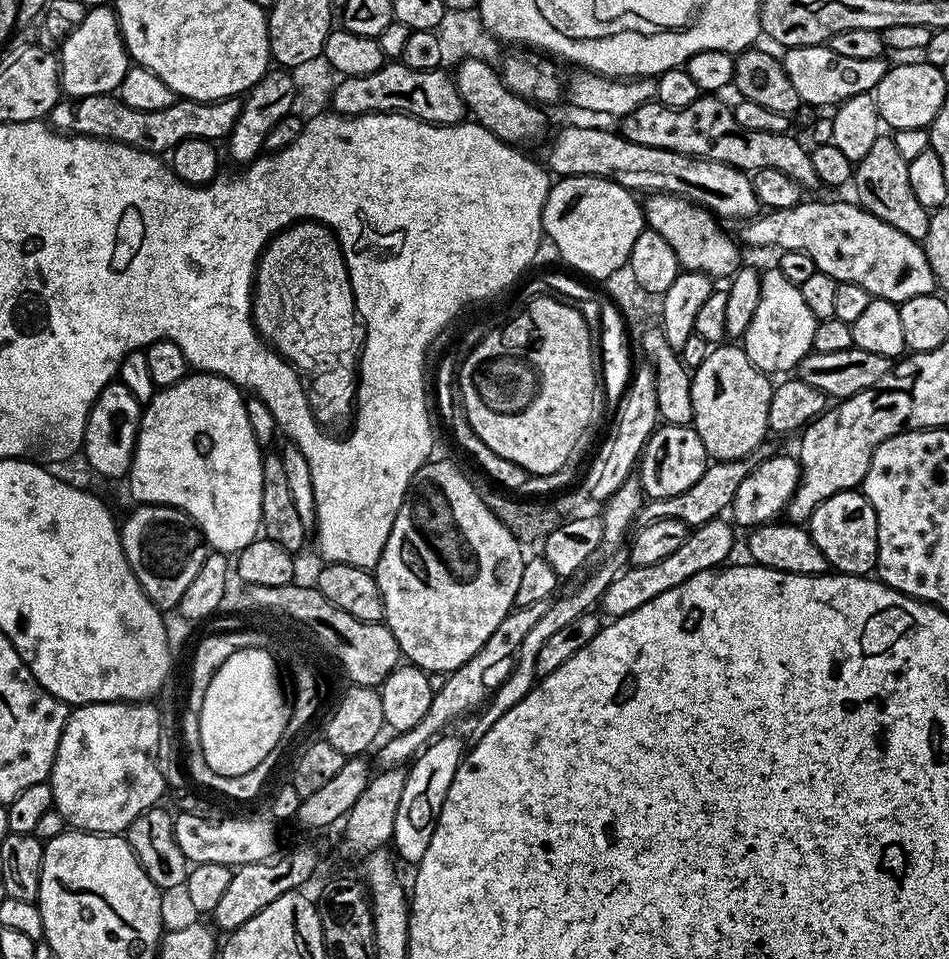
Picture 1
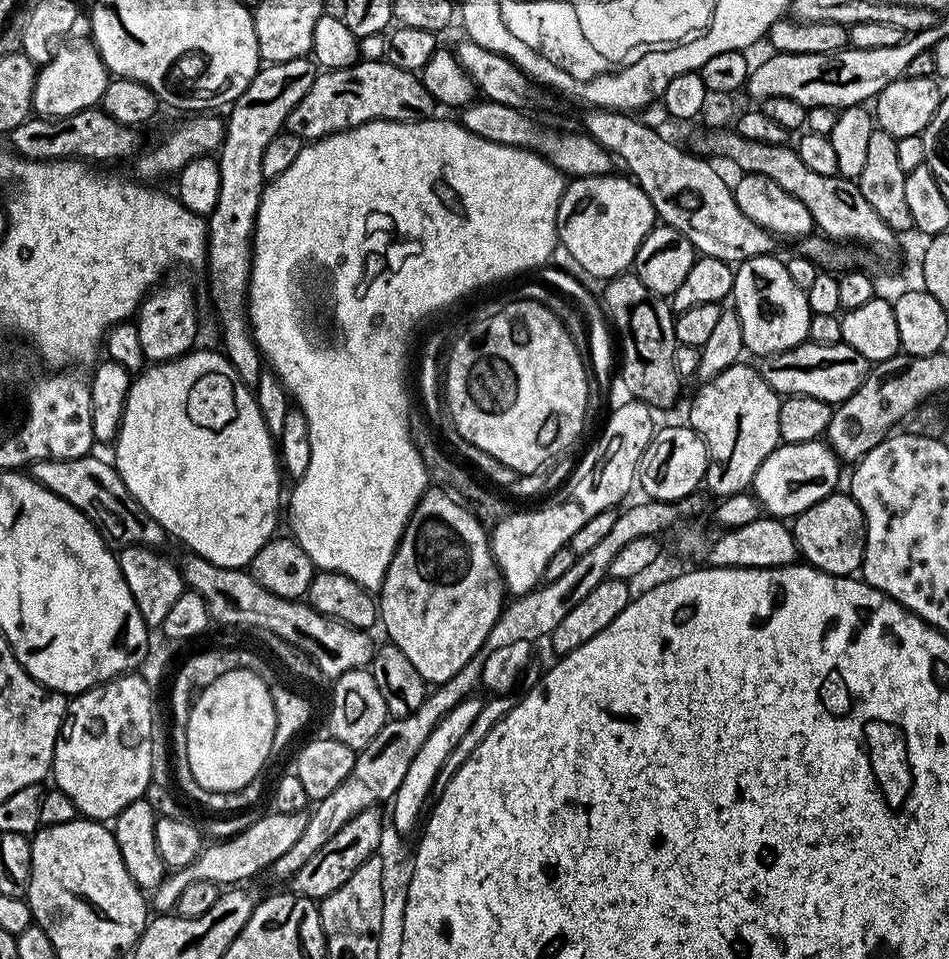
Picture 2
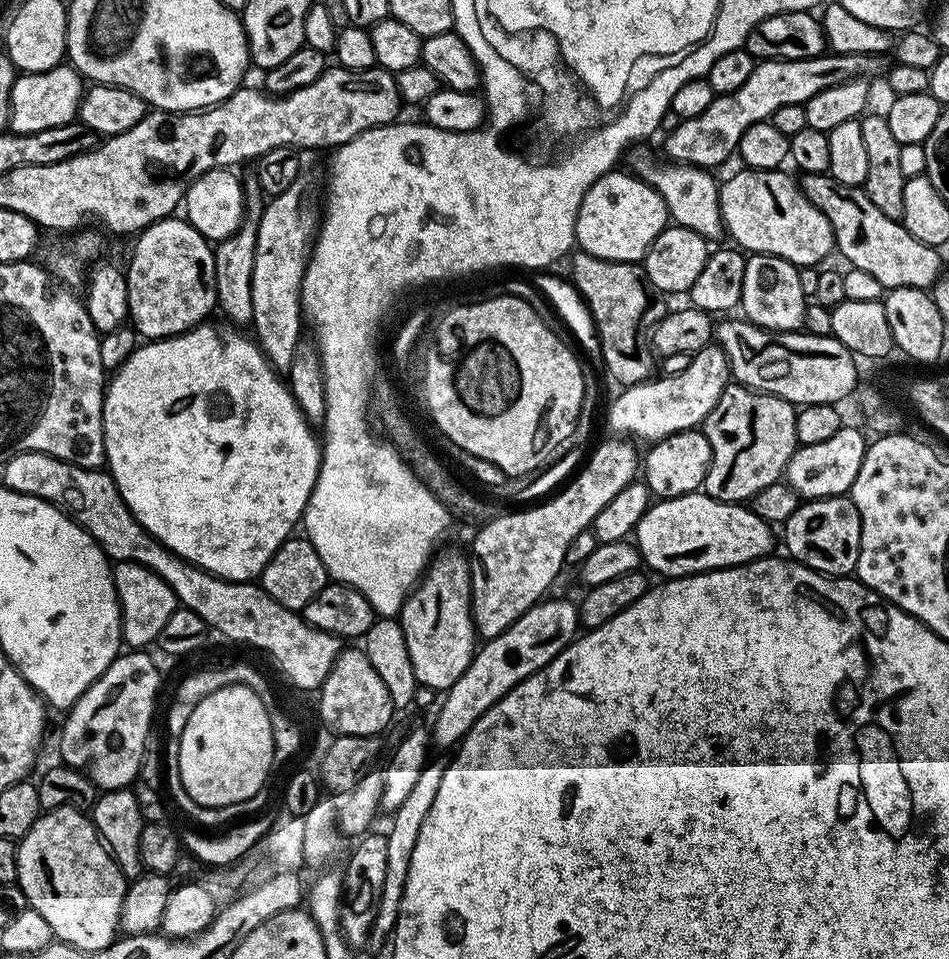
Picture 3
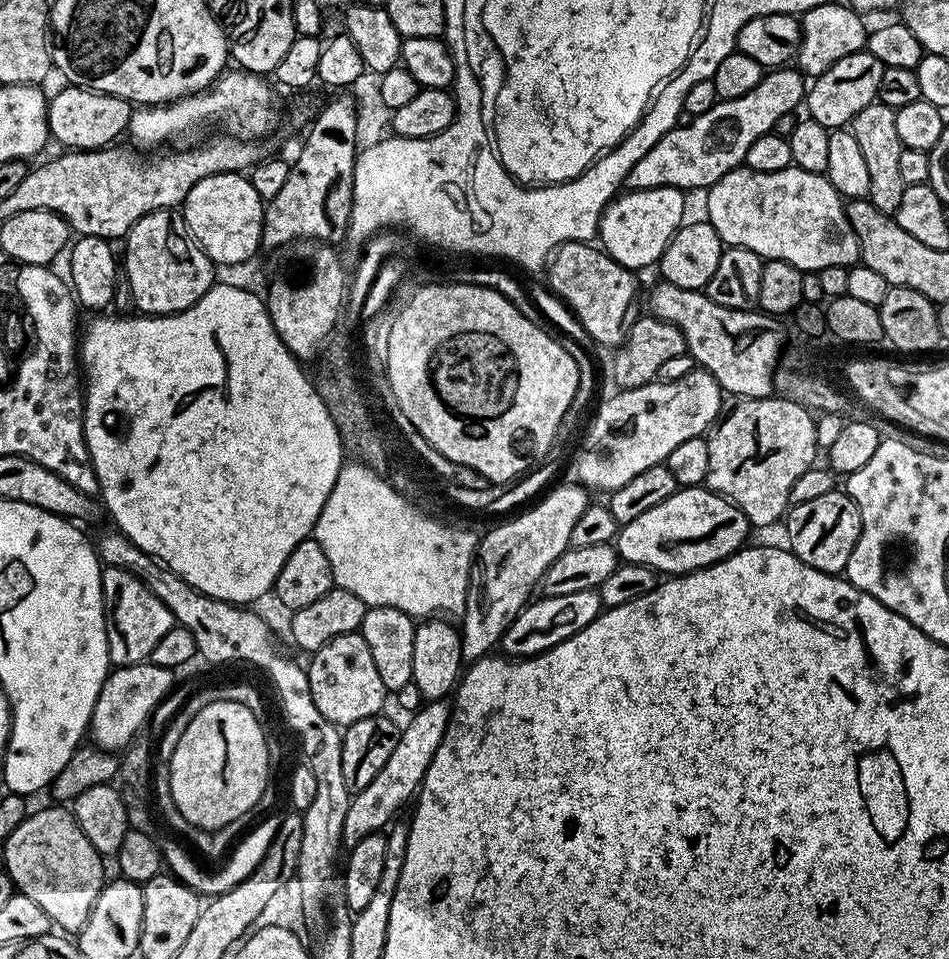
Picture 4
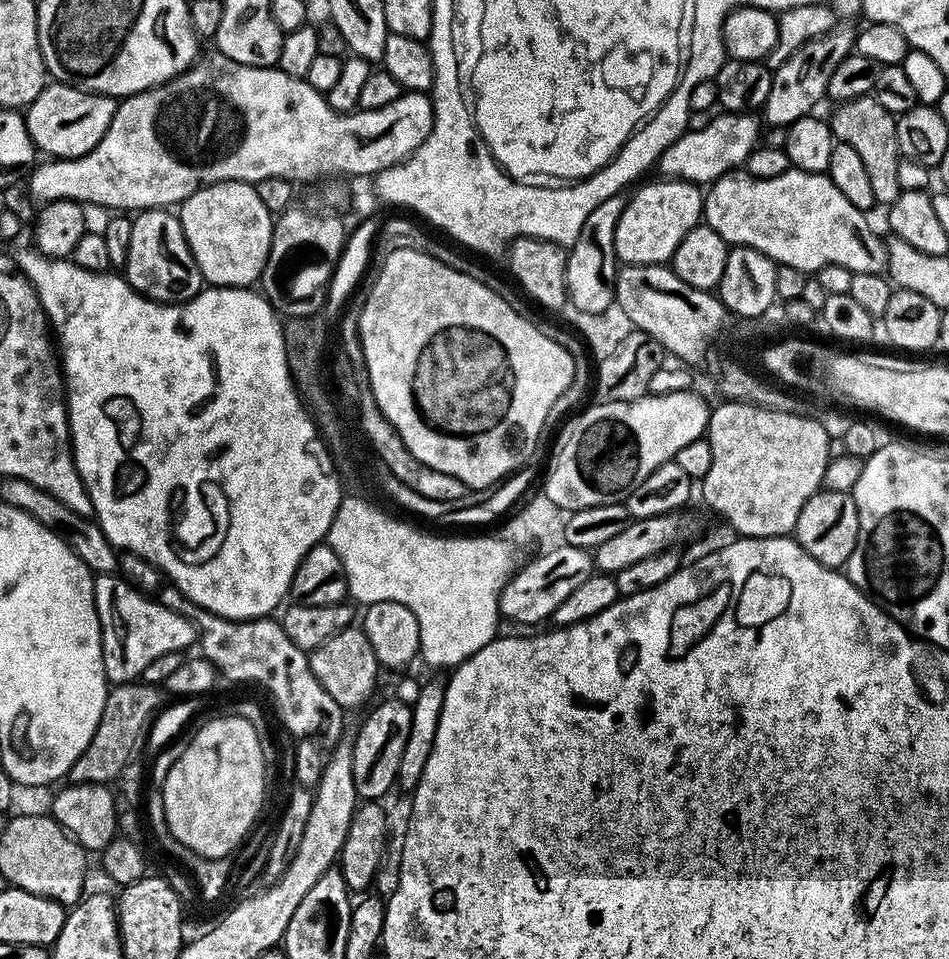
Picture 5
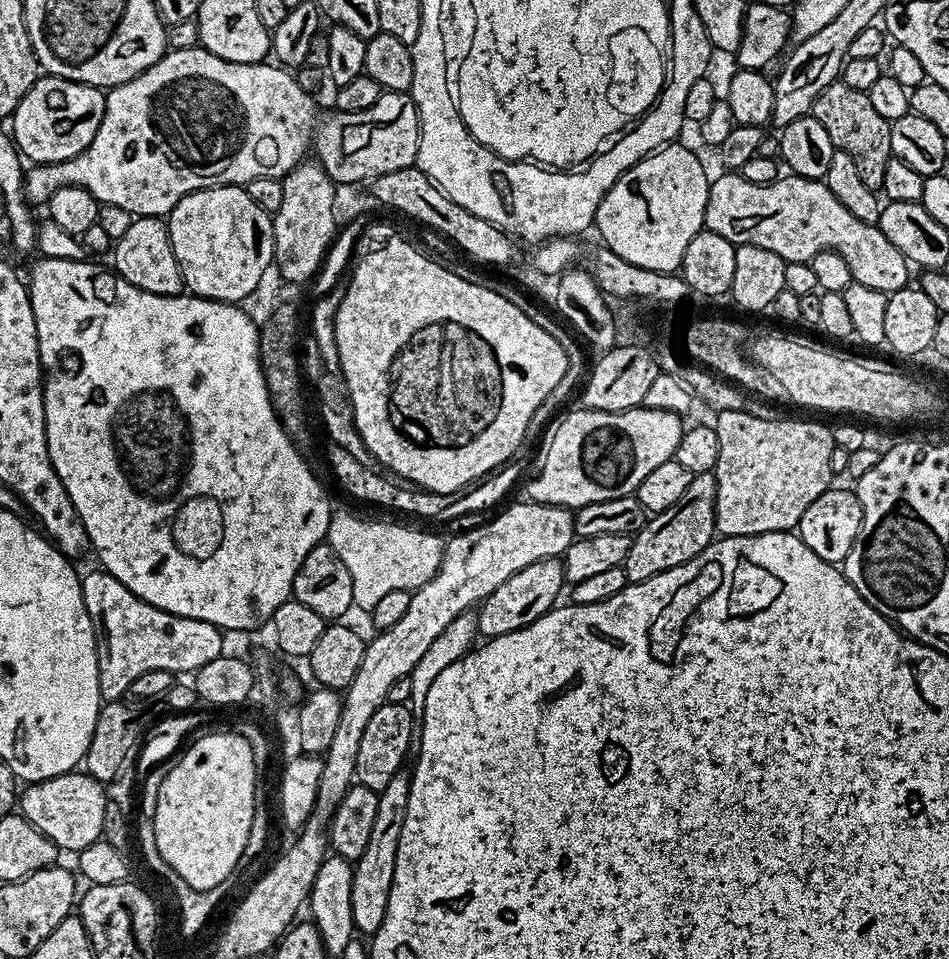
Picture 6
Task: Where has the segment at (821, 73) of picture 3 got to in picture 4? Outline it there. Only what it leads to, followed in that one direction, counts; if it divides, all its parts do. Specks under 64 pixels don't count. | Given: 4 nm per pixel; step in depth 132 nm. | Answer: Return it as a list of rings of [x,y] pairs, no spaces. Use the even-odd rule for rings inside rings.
[[[781,66],[769,71],[754,86],[742,94],[742,98],[720,100],[706,114],[694,116],[690,126],[674,127],[667,132],[634,166],[630,166],[630,174],[622,180],[631,191],[647,188],[701,188],[707,190],[717,184],[727,172],[743,165],[746,150],[750,150],[757,138],[772,131],[774,122],[782,118],[782,114],[796,112],[806,96],[806,80],[795,67]]]

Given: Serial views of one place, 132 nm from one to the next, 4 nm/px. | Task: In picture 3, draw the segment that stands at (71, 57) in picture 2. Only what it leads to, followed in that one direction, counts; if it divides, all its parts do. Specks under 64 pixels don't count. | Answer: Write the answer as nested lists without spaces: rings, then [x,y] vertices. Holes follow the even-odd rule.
[[[68,62],[45,72],[17,75],[12,87],[12,112],[8,116],[8,128],[18,134],[34,134],[38,130],[71,124],[77,119],[85,91],[85,81]]]

